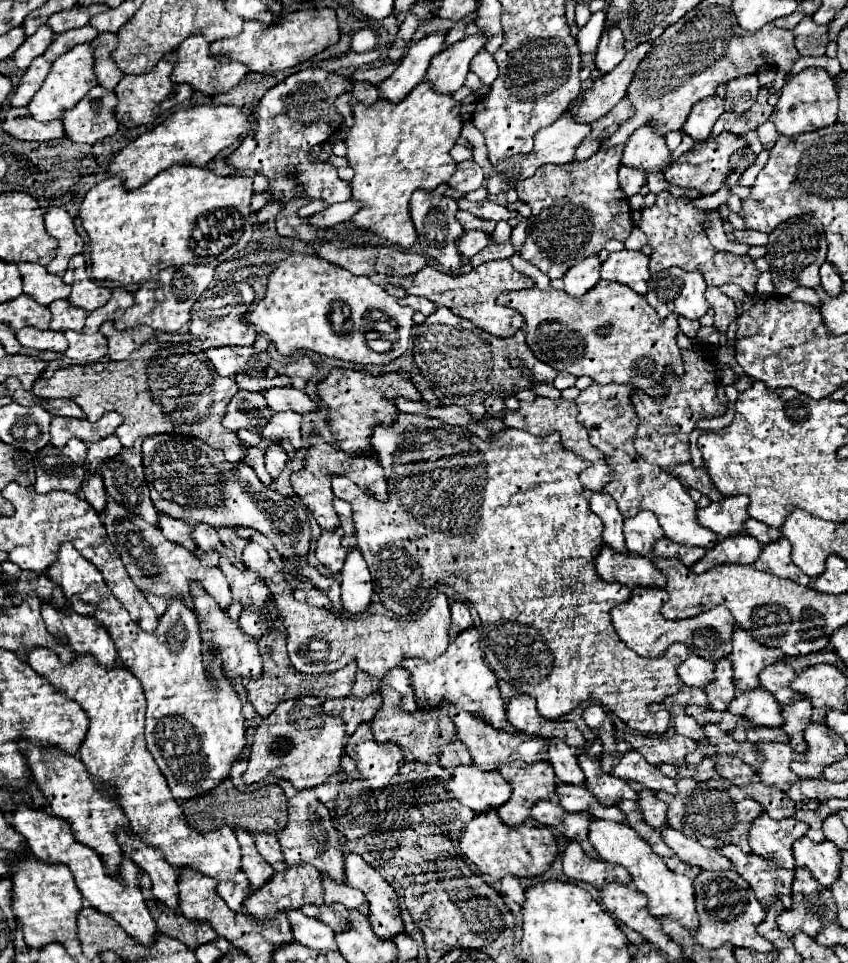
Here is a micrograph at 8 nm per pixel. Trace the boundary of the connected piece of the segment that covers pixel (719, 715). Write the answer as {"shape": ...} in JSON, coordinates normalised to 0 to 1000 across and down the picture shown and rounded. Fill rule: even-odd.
{"shape":[[[811,733],[809,739],[814,744],[818,744],[823,752],[849,752],[849,750],[854,750],[856,754],[863,754],[870,748],[861,739],[842,739],[842,737],[833,737],[833,735],[825,735],[825,733]]]}

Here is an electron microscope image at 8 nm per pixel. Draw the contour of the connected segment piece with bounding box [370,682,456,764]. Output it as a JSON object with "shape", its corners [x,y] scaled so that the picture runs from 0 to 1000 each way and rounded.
{"shape":[[[450,708],[448,712],[448,721],[450,721],[450,733],[448,737],[441,741],[441,748],[436,752],[439,760],[441,760],[441,768],[448,773],[462,771],[476,779],[481,779],[491,791],[498,793],[517,793],[519,787],[519,775],[531,773],[538,768],[538,758],[533,748],[519,737],[519,735],[509,735],[509,737],[495,737],[493,741],[481,741],[472,737],[472,721],[467,717],[462,717],[460,712],[455,712]]]}

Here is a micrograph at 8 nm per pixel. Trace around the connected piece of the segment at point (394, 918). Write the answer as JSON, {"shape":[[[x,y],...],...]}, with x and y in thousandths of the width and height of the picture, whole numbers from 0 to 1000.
{"shape":[[[408,887],[408,918],[429,926],[436,939],[436,960],[446,974],[462,976],[476,970],[476,957],[472,953],[469,928],[465,922],[422,887]]]}

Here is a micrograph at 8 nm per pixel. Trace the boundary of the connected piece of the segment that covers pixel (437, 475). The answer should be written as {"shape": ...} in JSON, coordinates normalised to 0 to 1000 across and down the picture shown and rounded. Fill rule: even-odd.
{"shape":[[[472,430],[467,440],[462,440],[462,442],[443,442],[441,453],[439,453],[439,461],[441,461],[443,469],[458,471],[453,488],[455,488],[455,494],[458,494],[460,519],[458,521],[446,521],[441,515],[429,513],[415,498],[403,496],[403,494],[392,496],[392,509],[394,509],[396,517],[408,519],[408,521],[415,523],[415,536],[417,536],[417,542],[420,542],[422,569],[425,569],[425,573],[427,573],[427,577],[434,584],[434,590],[439,594],[441,615],[443,615],[446,623],[460,636],[465,636],[465,640],[472,642],[472,640],[486,640],[486,638],[495,636],[502,621],[505,621],[507,611],[512,611],[517,606],[526,606],[526,609],[535,611],[542,619],[547,619],[552,625],[557,625],[557,629],[561,631],[561,636],[568,644],[568,673],[571,673],[571,679],[573,679],[573,687],[578,690],[583,700],[590,706],[606,712],[611,719],[618,719],[618,721],[627,723],[634,731],[634,739],[637,739],[639,746],[660,748],[665,741],[672,741],[686,729],[696,727],[696,729],[708,731],[717,739],[724,739],[726,744],[731,744],[733,750],[738,750],[743,756],[748,756],[752,760],[776,760],[776,762],[785,760],[785,756],[778,756],[778,754],[752,754],[752,748],[759,748],[764,744],[767,731],[771,731],[771,729],[778,731],[778,729],[783,729],[785,723],[792,723],[804,714],[804,708],[802,708],[797,696],[811,683],[814,677],[811,677],[811,671],[795,669],[795,671],[788,673],[788,677],[781,683],[757,683],[748,675],[736,671],[736,667],[731,667],[731,663],[729,663],[729,658],[722,650],[719,633],[722,633],[722,629],[729,629],[729,627],[738,625],[743,621],[745,613],[741,609],[729,606],[729,604],[712,604],[703,596],[703,584],[700,582],[708,575],[708,569],[712,567],[712,561],[710,561],[712,544],[696,530],[691,509],[689,509],[689,505],[684,505],[684,498],[682,498],[682,492],[696,484],[693,478],[670,469],[660,461],[660,451],[658,449],[653,449],[644,455],[637,455],[637,453],[627,453],[625,449],[597,444],[590,451],[583,451],[580,459],[571,459],[564,453],[559,453],[557,449],[552,449],[552,444],[524,442],[514,436],[495,438],[495,436],[488,436],[488,430]]]}

